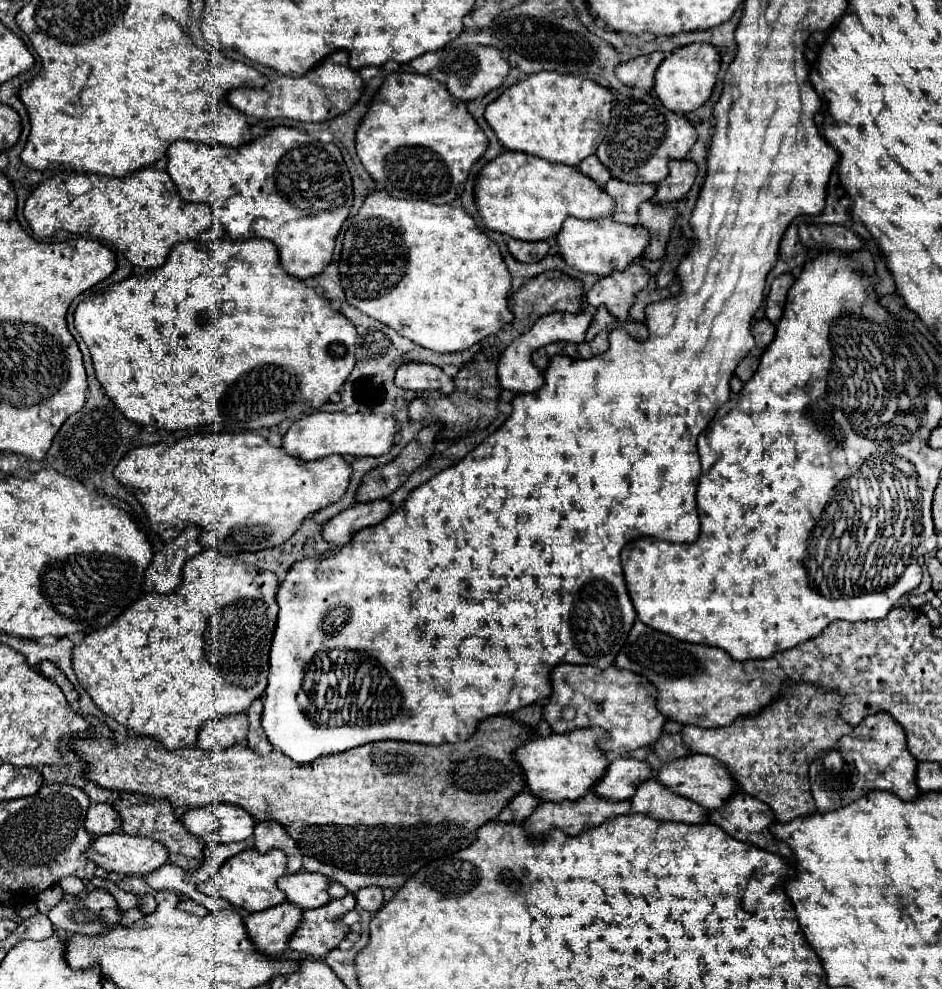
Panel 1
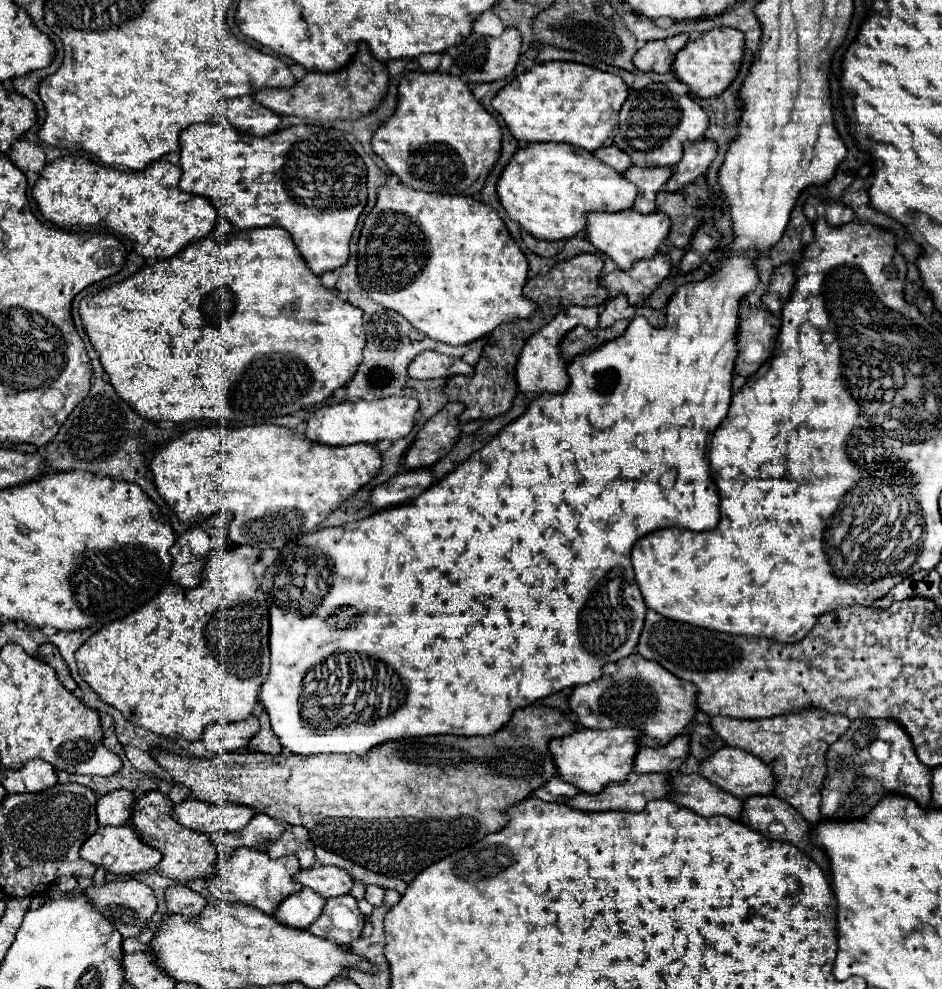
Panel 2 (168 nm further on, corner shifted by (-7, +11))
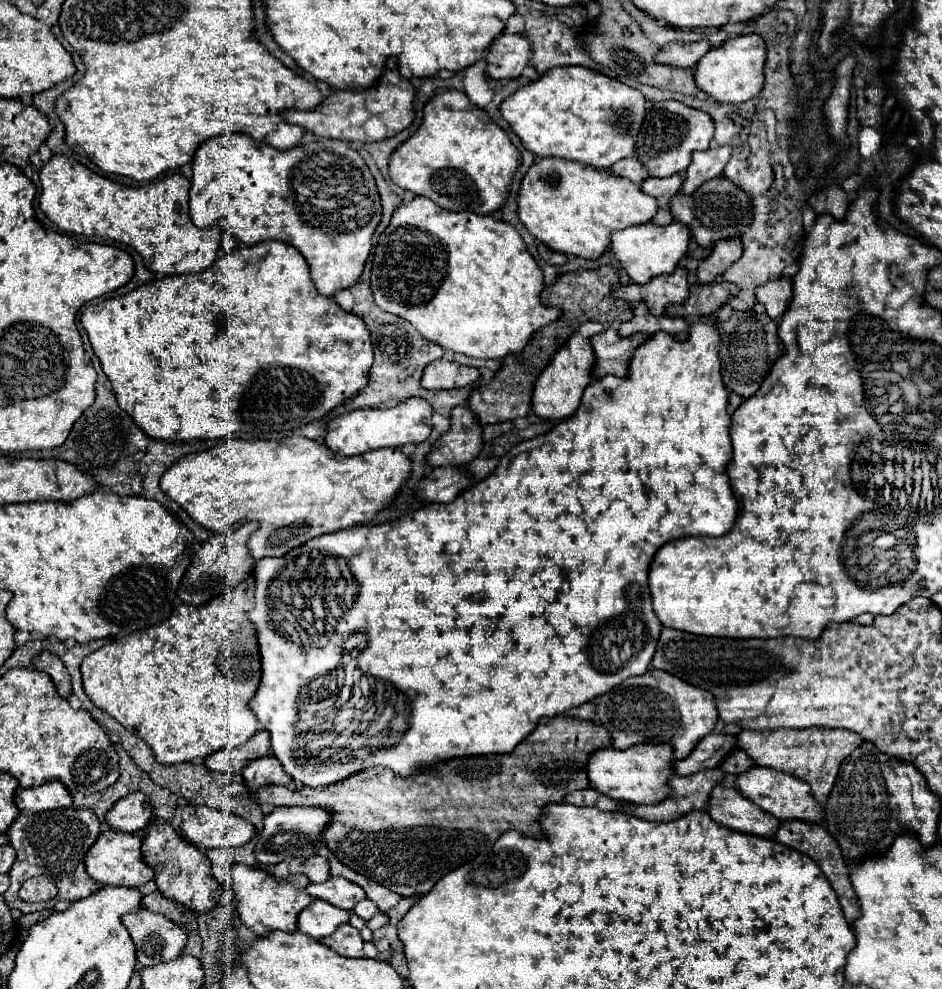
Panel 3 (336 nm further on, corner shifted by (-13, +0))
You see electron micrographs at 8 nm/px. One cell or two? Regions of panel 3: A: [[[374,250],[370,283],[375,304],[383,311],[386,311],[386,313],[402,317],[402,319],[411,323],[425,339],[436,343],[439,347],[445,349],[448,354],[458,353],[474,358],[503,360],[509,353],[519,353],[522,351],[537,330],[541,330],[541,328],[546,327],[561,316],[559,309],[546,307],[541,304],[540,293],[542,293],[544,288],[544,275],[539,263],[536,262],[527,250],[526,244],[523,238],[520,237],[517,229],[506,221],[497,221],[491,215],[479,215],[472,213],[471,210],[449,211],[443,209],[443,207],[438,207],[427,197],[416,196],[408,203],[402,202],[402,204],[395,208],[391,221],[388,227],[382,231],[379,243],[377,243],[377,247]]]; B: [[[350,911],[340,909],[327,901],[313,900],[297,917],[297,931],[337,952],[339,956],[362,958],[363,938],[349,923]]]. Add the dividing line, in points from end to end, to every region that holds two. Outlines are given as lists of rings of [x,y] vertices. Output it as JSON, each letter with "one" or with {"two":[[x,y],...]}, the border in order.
{"A":"one","B":{"two":[[348,922],[343,922],[331,934],[320,940]]}}

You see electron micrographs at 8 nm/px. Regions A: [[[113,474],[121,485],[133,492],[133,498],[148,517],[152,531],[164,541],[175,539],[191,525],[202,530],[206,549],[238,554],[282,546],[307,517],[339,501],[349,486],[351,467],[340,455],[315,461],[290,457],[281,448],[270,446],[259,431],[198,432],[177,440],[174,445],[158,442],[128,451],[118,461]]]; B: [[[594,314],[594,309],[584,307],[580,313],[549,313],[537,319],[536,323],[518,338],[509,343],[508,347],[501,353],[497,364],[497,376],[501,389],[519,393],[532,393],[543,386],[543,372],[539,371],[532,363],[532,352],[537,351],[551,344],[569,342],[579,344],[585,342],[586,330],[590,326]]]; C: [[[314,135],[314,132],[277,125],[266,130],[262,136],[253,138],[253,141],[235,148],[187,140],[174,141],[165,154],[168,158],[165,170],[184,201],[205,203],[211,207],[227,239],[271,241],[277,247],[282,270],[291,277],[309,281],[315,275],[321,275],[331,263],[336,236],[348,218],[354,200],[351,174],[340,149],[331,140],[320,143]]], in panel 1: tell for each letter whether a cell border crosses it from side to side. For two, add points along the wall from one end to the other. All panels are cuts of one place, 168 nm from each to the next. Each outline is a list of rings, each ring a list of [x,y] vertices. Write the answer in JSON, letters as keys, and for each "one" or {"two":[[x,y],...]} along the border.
{"A":"one","B":"one","C":"one"}

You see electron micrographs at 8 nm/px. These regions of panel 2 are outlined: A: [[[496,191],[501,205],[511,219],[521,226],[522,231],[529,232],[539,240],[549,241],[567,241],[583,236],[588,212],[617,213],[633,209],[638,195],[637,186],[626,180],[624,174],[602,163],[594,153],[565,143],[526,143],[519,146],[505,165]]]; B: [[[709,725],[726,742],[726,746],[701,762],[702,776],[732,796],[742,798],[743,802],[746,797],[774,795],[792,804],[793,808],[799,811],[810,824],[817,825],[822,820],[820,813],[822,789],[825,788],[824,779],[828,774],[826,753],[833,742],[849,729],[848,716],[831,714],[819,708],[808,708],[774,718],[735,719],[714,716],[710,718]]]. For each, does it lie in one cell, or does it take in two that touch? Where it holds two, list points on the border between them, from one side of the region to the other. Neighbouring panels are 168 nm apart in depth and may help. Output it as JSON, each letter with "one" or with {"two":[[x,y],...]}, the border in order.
{"A":"one","B":{"two":[[726,745],[750,751],[772,769],[775,777],[774,794]]}}

